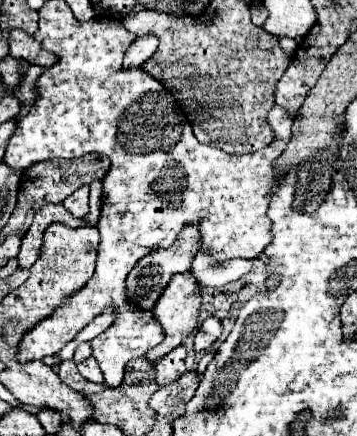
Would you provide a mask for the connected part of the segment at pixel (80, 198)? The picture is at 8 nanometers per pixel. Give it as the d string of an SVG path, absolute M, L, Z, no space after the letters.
M88 187L76 189L70 197L62 201L62 205L74 215L74 217L84 217L88 213Z

